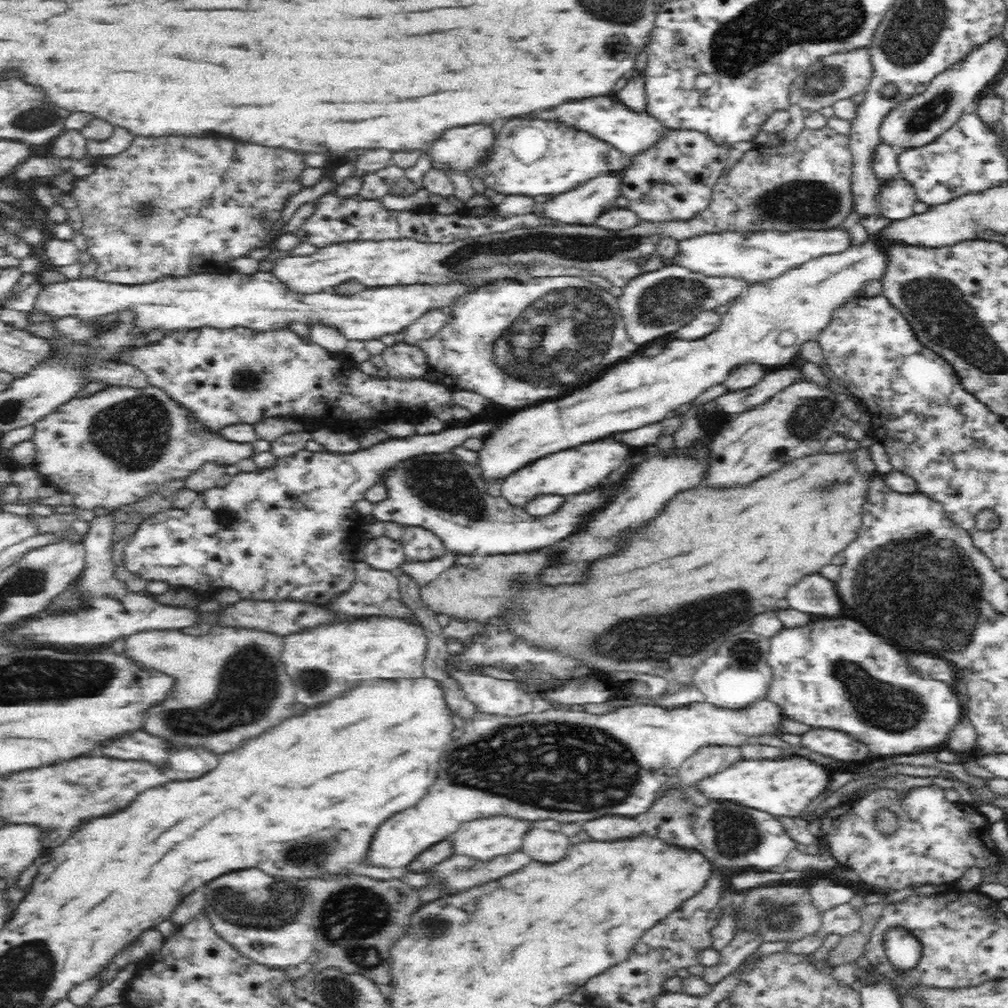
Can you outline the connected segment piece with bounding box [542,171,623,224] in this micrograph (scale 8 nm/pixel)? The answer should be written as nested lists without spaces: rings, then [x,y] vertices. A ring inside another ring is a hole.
[[[622,172],[602,173],[598,178],[588,180],[584,186],[542,204],[544,214],[556,218],[562,224],[594,224],[594,220],[616,206],[616,198],[623,195]]]

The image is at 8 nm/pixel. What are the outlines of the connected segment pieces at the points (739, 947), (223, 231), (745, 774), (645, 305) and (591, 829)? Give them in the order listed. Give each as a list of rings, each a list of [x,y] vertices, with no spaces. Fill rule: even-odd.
[[[735,932],[732,942],[719,950],[719,961],[715,965],[705,967],[700,977],[708,984],[715,985],[746,962],[759,945],[760,937],[756,937],[754,933]]]
[[[136,138],[132,144],[126,149],[124,149],[120,154],[103,157],[104,160],[98,160],[98,170],[94,172],[92,176],[82,177],[75,179],[73,182],[73,188],[69,191],[70,196],[74,198],[78,210],[81,212],[83,218],[82,232],[84,237],[86,237],[87,252],[97,261],[97,268],[95,270],[95,277],[98,279],[103,279],[104,282],[118,282],[124,284],[142,283],[142,282],[152,282],[153,279],[162,278],[165,275],[186,275],[186,274],[198,274],[200,272],[216,272],[220,274],[220,270],[214,270],[214,268],[224,268],[227,266],[231,259],[236,259],[241,256],[247,256],[251,249],[271,247],[274,238],[276,238],[276,232],[273,228],[275,223],[281,218],[281,211],[284,209],[284,205],[288,201],[291,195],[295,195],[302,190],[304,187],[299,178],[303,174],[303,171],[307,168],[303,162],[302,154],[296,154],[296,152],[290,152],[290,150],[268,150],[264,146],[252,146],[248,142],[236,142],[236,140],[228,140],[228,138]],[[120,180],[124,182],[124,188],[122,188],[122,194],[118,190],[118,184]]]
[[[804,758],[784,760],[740,760],[726,770],[700,778],[692,788],[706,801],[732,802],[762,810],[775,817],[799,817],[806,806],[828,786],[828,772]]]
[[[676,265],[641,273],[633,278],[618,297],[620,310],[627,322],[627,333],[638,345],[648,344],[660,336],[672,336],[702,311],[724,310],[752,285],[746,278],[706,275]]]
[[[596,818],[584,822],[584,830],[592,840],[616,840],[642,832],[638,822],[632,818]]]

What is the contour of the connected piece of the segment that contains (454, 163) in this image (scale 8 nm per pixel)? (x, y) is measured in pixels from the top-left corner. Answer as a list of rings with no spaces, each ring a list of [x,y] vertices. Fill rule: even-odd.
[[[484,124],[448,130],[444,138],[436,140],[432,148],[426,150],[434,160],[433,168],[446,171],[469,171],[480,162],[484,150],[492,148],[492,128]]]

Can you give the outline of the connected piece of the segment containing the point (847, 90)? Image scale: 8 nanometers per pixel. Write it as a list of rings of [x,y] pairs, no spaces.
[[[867,49],[851,50],[850,53],[834,53],[820,60],[815,60],[805,70],[790,76],[792,82],[788,86],[789,103],[803,110],[817,112],[820,108],[833,106],[838,100],[853,97],[865,92],[873,75],[871,56]]]

